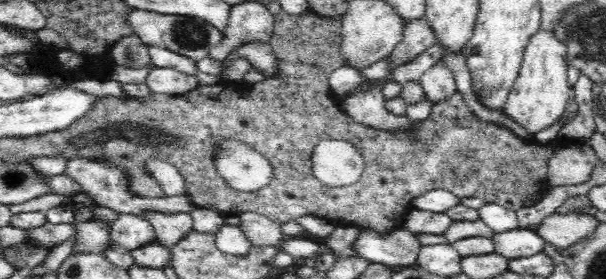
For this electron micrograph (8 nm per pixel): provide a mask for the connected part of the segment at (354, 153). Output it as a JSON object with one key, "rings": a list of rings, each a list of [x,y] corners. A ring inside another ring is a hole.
{"rings":[[[321,140],[312,154],[312,172],[323,184],[355,184],[363,174],[365,159],[355,145],[344,140]]]}

